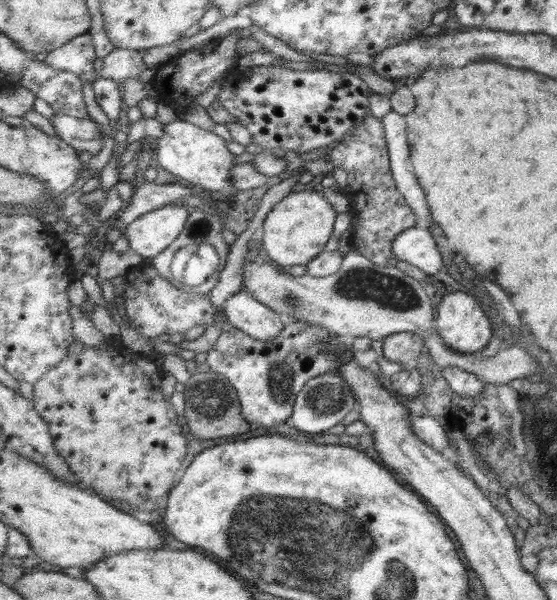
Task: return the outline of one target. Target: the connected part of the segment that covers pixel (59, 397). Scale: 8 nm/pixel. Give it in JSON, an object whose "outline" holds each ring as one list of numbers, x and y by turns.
{"outline":[[85,348,81,354,67,355,33,385,34,407,50,423,56,452,69,463,82,486,91,488,121,511,143,518,164,505,167,494,174,488,173,482,178,481,184,470,181,464,189,452,181,422,177,422,177,418,182,418,177,416,181,410,165,400,161,380,163,369,155,364,154,355,144,354,141,358,133,356,127,348]]}

